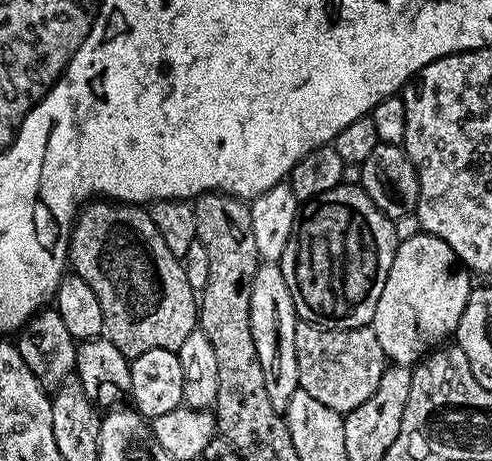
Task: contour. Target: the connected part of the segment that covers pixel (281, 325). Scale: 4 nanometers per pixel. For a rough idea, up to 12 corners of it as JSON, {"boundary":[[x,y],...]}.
{"boundary":[[276,262],[251,284],[251,336],[271,408],[299,389],[291,288]]}

